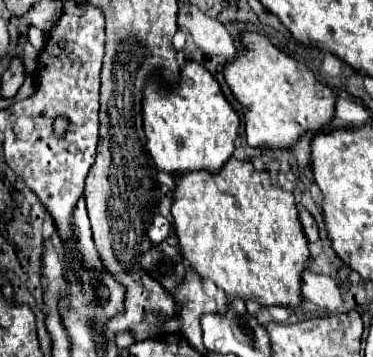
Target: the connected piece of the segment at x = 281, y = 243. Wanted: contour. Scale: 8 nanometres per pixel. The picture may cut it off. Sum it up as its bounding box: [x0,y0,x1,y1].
[172,156,310,306]

